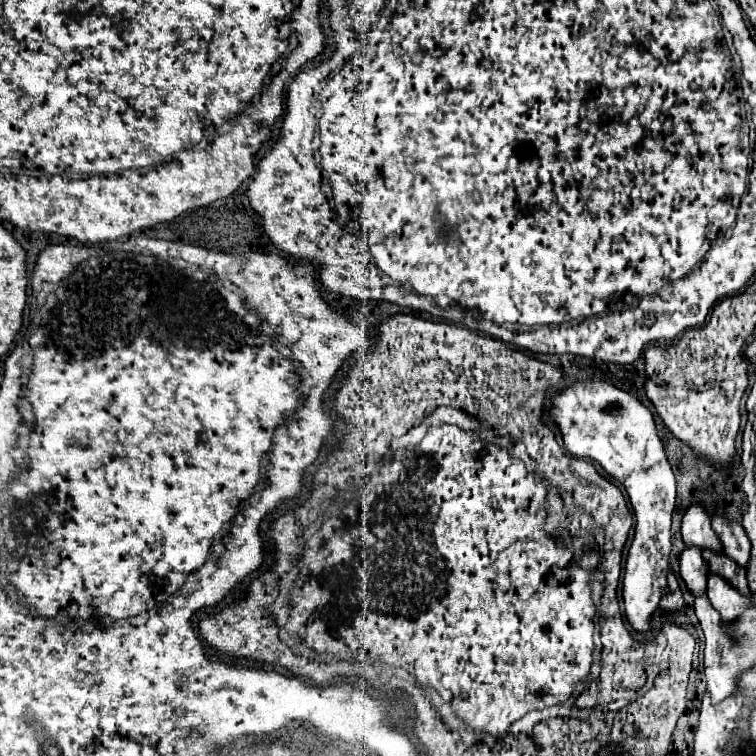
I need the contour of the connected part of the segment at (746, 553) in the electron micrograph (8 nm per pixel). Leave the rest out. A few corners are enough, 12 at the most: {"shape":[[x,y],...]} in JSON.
{"shape":[[714,520],[724,554],[746,568],[750,542],[742,524]]}

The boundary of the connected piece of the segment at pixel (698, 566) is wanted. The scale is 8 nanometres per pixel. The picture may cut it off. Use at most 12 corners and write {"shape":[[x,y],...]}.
{"shape":[[684,550],[680,576],[692,596],[706,594],[708,566],[702,552]]}

